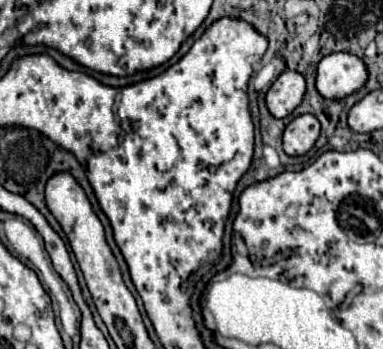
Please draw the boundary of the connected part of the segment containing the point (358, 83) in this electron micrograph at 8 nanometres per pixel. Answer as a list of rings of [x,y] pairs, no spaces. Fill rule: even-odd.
[[[333,52],[317,66],[317,90],[323,98],[341,100],[357,92],[367,80],[363,60],[349,52]]]

